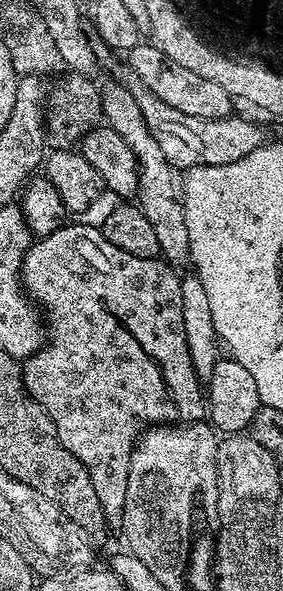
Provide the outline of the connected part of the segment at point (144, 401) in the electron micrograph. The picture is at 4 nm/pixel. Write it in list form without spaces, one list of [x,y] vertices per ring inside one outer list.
[[[77,223],[77,225],[62,224],[60,229],[51,231],[46,237],[37,237],[25,252],[21,264],[21,284],[26,294],[43,310],[47,318],[47,340],[41,350],[31,357],[24,358],[23,380],[25,390],[45,408],[47,415],[57,428],[59,439],[79,463],[91,475],[91,483],[95,483],[95,495],[99,495],[99,507],[103,507],[103,515],[110,526],[121,524],[121,512],[127,495],[127,471],[131,467],[133,449],[137,446],[139,438],[150,427],[173,427],[178,423],[192,423],[202,420],[207,413],[207,397],[203,392],[203,382],[195,375],[195,367],[191,365],[191,354],[187,351],[187,335],[183,335],[183,291],[181,290],[182,274],[176,273],[174,266],[160,256],[140,257],[127,255],[115,243],[107,243],[101,234],[100,228]]]

